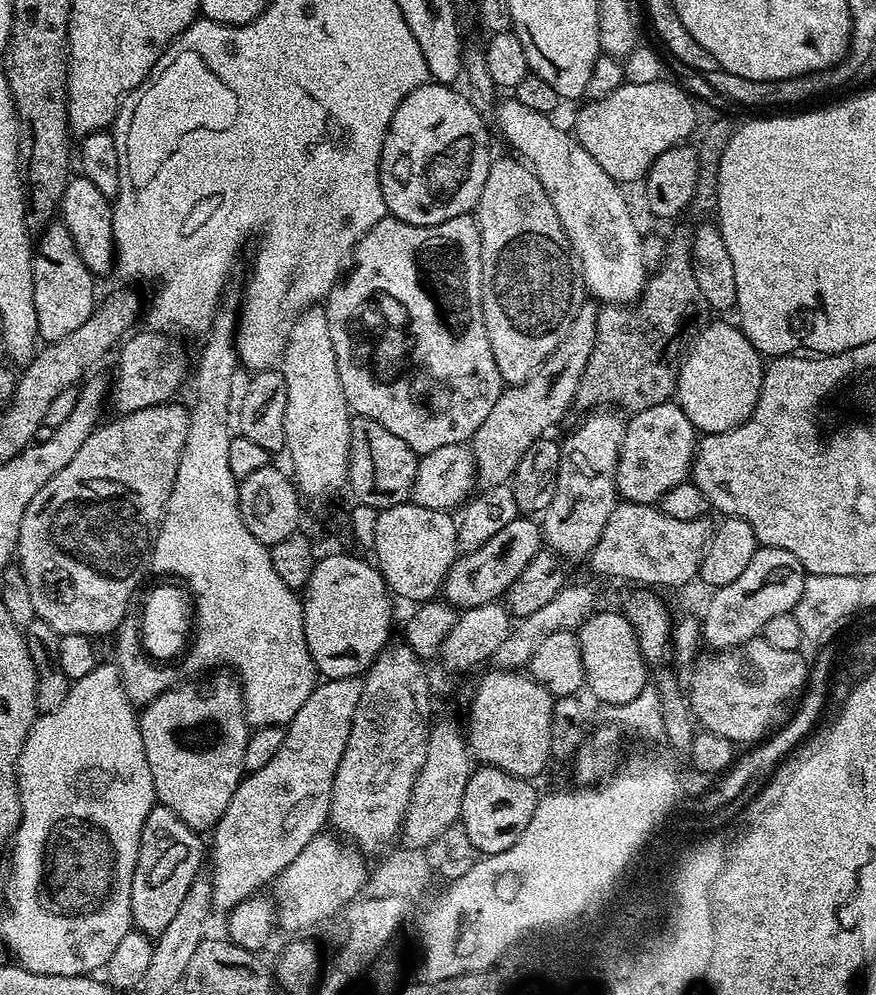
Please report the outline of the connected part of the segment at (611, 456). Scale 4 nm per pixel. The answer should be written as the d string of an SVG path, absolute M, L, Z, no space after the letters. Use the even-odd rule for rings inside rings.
M596 410L585 415L588 417L562 440L558 486L554 488L549 508L542 513L542 540L565 561L587 561L591 557L610 514L618 506L616 467L625 421L612 412L615 411Z

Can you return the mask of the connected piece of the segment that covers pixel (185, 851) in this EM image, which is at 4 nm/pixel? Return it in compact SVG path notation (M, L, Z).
M157 803L150 810L142 826L142 838L138 850L138 866L134 866L134 886L130 886L130 910L132 923L149 938L155 938L170 926L174 914L186 899L186 890L201 875L200 863L206 860L206 844L201 833L194 831L174 810Z

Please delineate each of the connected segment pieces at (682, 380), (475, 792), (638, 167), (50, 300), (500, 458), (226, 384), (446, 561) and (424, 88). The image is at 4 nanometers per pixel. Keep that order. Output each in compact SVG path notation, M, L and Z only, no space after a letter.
M709 322L699 329L695 336L696 341L693 344L691 341L686 355L680 362L680 373L676 379L674 393L675 403L680 405L686 418L690 418L697 433L707 434L734 430L742 422L746 422L750 418L750 414L754 414L754 406L758 402L764 381L765 361L762 359L762 354L748 341L746 334L741 332L735 323Z
M477 767L468 776L466 794L462 794L459 823L470 836L477 851L485 856L502 854L522 838L530 818L534 818L538 791L531 779L515 776L501 768Z
M665 78L658 82L642 82L641 84L624 83L621 88L614 90L610 98L601 100L588 100L585 108L576 116L576 128L574 135L590 153L590 158L610 174L617 182L624 180L643 181L648 175L650 166L666 150L675 148L676 145L685 143L689 138L688 135L696 128L696 108L692 105L692 100L676 84L671 84L671 79Z
M49 222L39 233L32 254L32 277L34 314L38 314L41 341L61 340L66 338L66 334L74 334L74 330L78 330L78 326L82 326L82 322L86 322L95 310L98 303L97 281L82 262L74 246L74 238L70 238L70 230L66 230L62 222Z
M591 303L581 304L580 309L574 314L574 322L566 338L558 342L558 346L548 355L546 362L542 362L540 369L529 380L505 387L501 391L498 402L494 402L490 414L486 414L486 419L482 421L482 426L478 426L478 430L470 437L470 447L476 459L476 478L481 489L508 484L518 462L522 462L522 454L526 454L526 450L530 450L534 442L545 439L551 433L548 431L567 414L568 407L571 409L575 405L578 386L582 382L586 362L590 362L590 350L594 350L594 338L598 330L600 308Z
M221 306L216 309L216 316L212 320L212 327L209 328L206 333L206 339L208 339L208 341L205 342L204 349L200 352L200 361L198 361L197 364L195 361L194 364L194 380L196 376L196 405L191 405L188 414L186 446L182 446L182 458L178 462L178 474L174 482L174 490L170 494L168 509L164 512L164 521L160 523L160 533L156 536L156 545L152 548L150 553L150 568L152 564L151 571L155 573L155 575L176 576L182 579L183 582L186 582L191 590L194 590L195 596L198 597L198 603L200 603L200 640L196 643L196 649L192 651L192 656L186 658L186 663L184 663L181 668L173 668L171 664L157 664L147 651L143 652L143 650L140 649L139 630L136 629L131 622L125 622L120 625L118 635L115 637L117 640L114 663L116 667L120 669L120 682L124 686L124 693L128 695L129 700L140 706L150 703L151 700L158 698L163 692L170 691L170 689L176 687L177 684L187 681L197 674L204 674L209 670L231 670L239 681L242 689L244 717L247 718L249 725L251 725L253 729L274 726L275 724L287 726L291 724L294 714L298 714L298 710L302 710L302 705L306 703L306 698L310 698L310 694L316 688L318 673L316 671L316 663L312 660L310 650L306 646L304 605L301 597L297 595L290 586L286 586L286 582L282 582L282 578L278 578L277 572L274 571L274 562L270 562L270 554L268 553L269 545L258 542L258 538L254 538L254 534L250 534L250 530L246 530L246 522L242 522L242 514L240 513L240 490L238 481L236 475L230 470L229 451L233 433L231 431L228 432L228 403L232 400L232 379L236 376L236 368L238 369L238 312L235 307L232 309L227 308L227 306Z
M405 502L398 506L381 508L375 523L374 544L371 551L376 554L374 563L379 568L382 578L388 584L388 591L393 597L401 596L404 600L427 602L443 589L444 579L450 566L456 561L456 520L448 510L430 510L426 506L418 506Z
M429 82L406 94L398 110L394 110L380 155L380 185L385 209L395 219L414 226L434 226L450 218L469 215L480 200L482 186L486 186L490 163L488 130L489 125L455 87Z

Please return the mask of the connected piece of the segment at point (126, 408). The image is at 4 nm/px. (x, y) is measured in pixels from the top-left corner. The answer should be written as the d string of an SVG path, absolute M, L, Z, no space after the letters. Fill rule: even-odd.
M159 330L147 331L137 331L119 345L120 361L116 364L116 381L113 379L110 384L110 404L117 408L117 413L137 412L150 406L167 404L183 386L184 379L187 376L189 379L190 360L188 364L188 356L183 346L175 340L177 337Z

